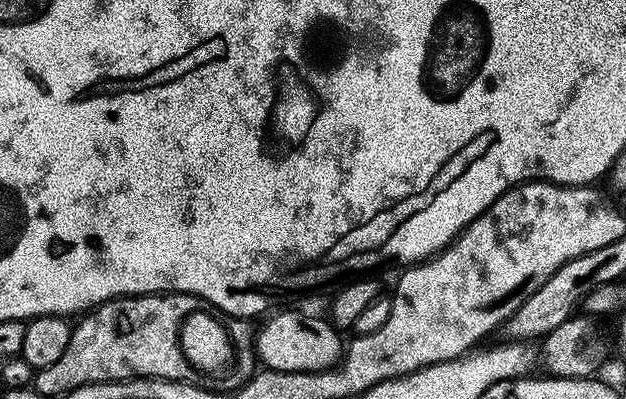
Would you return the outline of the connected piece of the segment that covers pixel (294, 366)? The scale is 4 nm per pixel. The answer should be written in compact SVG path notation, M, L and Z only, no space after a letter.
M278 312L275 316L267 315L265 319L261 321L262 329L259 327L257 329L255 338L254 338L254 350L259 361L263 360L265 367L267 369L273 370L275 372L322 372L326 371L329 368L335 367L339 361L342 359L342 354L344 351L344 340L341 340L339 329L335 328L333 323L329 319L323 318L321 320L318 316L305 316L302 312Z

